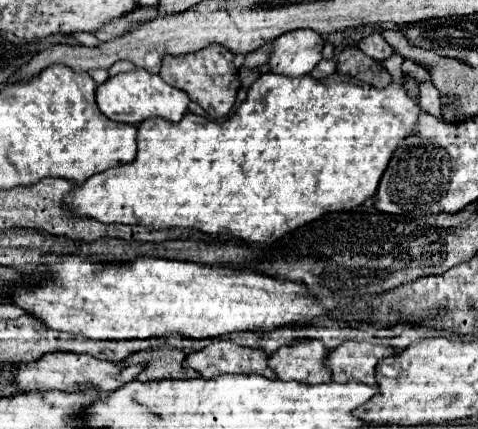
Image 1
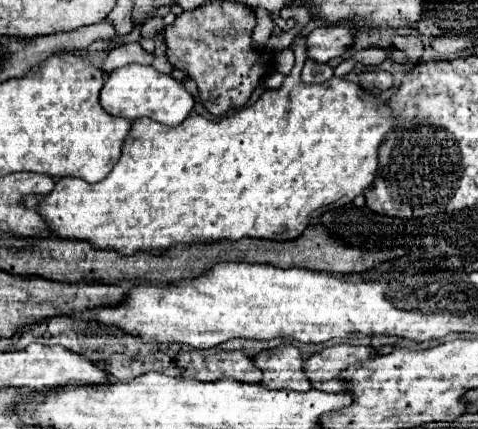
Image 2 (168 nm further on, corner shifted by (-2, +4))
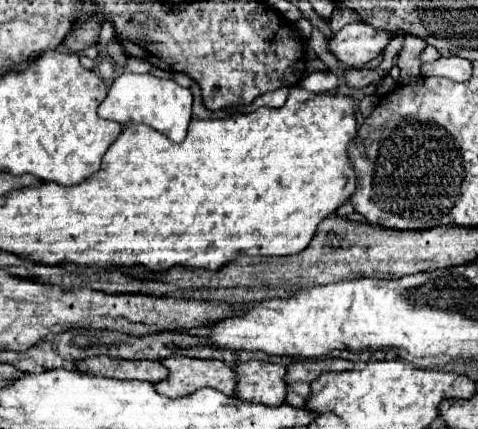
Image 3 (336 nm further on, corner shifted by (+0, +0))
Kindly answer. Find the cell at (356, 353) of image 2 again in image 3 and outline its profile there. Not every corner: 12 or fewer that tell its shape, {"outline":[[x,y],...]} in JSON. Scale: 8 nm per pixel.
{"outline":[[345,359],[293,361],[287,365],[285,403],[303,407],[311,381],[327,371],[351,371]]}

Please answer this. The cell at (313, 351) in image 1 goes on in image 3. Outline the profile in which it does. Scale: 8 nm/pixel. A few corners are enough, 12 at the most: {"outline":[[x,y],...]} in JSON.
{"outline":[[269,361],[235,365],[241,401],[283,405],[285,367]]}

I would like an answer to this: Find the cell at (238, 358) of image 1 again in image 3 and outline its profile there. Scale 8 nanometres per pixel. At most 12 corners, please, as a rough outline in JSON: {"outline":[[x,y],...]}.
{"outline":[[169,355],[161,395],[187,397],[203,387],[227,397],[235,373],[223,361]]}

